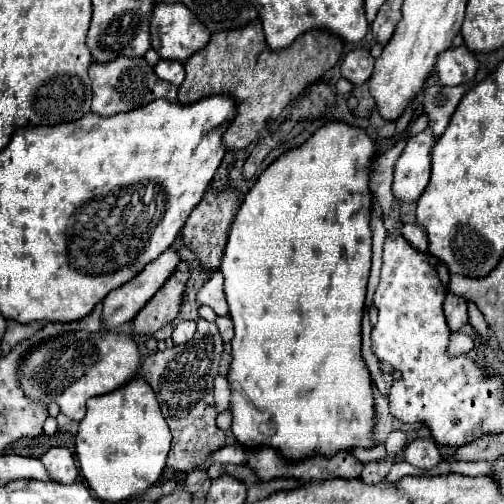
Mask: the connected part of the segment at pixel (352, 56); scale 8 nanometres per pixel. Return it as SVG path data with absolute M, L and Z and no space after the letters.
M360 47L360 49L352 49L344 55L344 61L340 65L340 71L342 71L342 77L348 79L350 83L354 85L360 85L360 83L366 83L372 75L372 69L374 69L374 57L370 55L368 49Z

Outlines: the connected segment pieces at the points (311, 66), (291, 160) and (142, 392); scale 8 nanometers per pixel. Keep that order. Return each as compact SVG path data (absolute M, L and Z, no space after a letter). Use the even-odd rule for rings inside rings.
M252 23L252 25L236 29L236 31L216 33L210 37L210 41L204 49L196 51L184 63L186 79L178 87L178 103L190 105L190 103L196 103L200 99L214 97L214 95L232 97L238 111L236 111L236 119L228 125L228 129L222 137L222 143L224 143L226 151L240 151L240 149L246 149L254 139L258 139L258 135L270 125L270 121L276 121L280 117L280 113L288 107L288 103L294 101L302 91L306 91L310 83L316 83L316 79L322 79L338 63L342 53L344 53L342 39L338 39L336 35L332 35L328 31L308 31L308 33L300 35L290 47L286 47L282 51L272 51L266 45L260 23Z
M328 121L306 143L302 143L300 147L288 149L284 155L274 159L260 173L254 187L246 193L234 221L228 227L220 271L224 275L224 293L226 293L230 317L234 321L232 365L228 373L228 383L232 387L232 403L230 403L232 431L240 445L246 445L246 447L274 445L278 451L284 451L288 459L302 459L304 455L312 455L312 453L332 455L336 451L344 451L356 445L362 445L362 447L374 445L372 441L372 425L374 425L372 379L360 355L360 345L362 345L360 321L362 321L366 287L368 287L370 265L372 265L372 229L370 229L372 193L368 187L372 163L374 163L374 141L364 129L342 123L342 121Z
M136 375L122 387L88 399L88 411L80 421L76 435L80 473L98 499L120 503L128 497L142 495L160 479L166 467L170 441L170 427L160 411L150 383Z

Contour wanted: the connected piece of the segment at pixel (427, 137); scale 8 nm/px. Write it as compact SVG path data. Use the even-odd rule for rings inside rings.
M422 133L408 139L406 149L394 165L392 193L402 203L416 203L430 181L430 151L434 147L432 133Z

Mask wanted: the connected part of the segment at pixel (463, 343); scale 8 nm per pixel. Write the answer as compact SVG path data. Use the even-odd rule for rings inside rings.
M452 333L452 335L450 335L450 343L448 343L448 355L450 355L450 357L458 357L458 355L468 353L472 347L474 347L474 341L472 341L470 335Z

